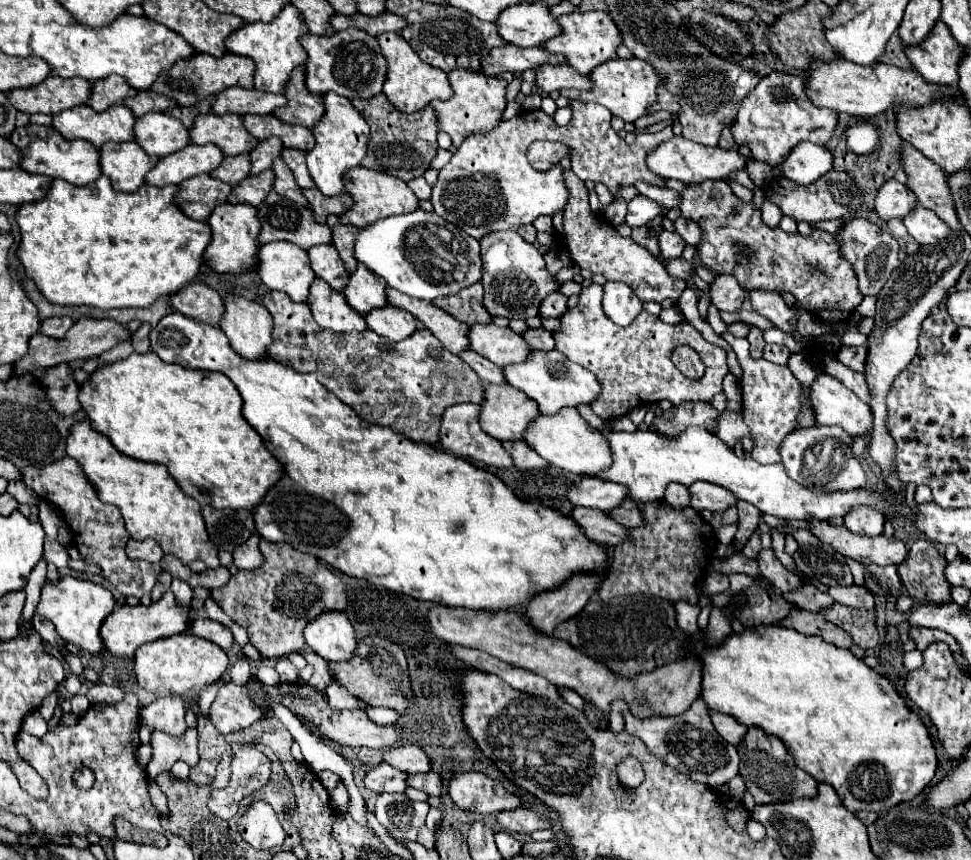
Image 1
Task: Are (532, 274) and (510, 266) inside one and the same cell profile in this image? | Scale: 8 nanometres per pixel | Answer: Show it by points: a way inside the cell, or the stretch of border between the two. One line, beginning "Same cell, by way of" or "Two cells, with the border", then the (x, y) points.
Same cell, by way of (522, 264)

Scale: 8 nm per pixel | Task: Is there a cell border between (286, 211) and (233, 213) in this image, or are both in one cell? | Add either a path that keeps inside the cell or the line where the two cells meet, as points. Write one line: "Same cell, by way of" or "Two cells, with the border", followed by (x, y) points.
Two cells, with the border (255, 207), (255, 213), (257, 214), (259, 220), (259, 232), (257, 241), (261, 245)

